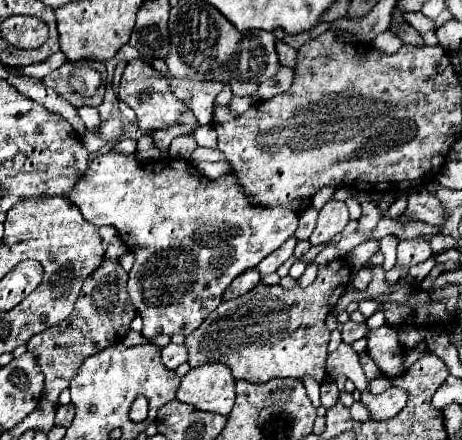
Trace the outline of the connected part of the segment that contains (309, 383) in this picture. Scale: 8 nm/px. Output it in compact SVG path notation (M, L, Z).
M302 377L302 383L304 383L306 391L308 391L308 397L310 397L312 405L320 407L320 383L314 381L312 377Z

